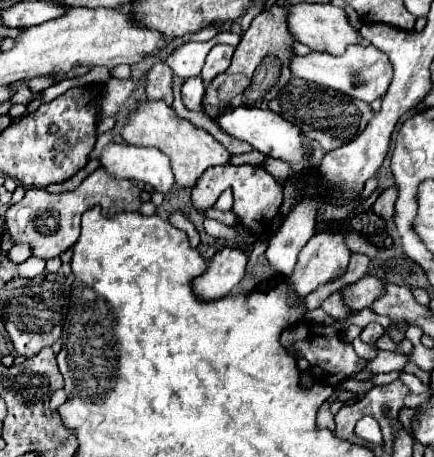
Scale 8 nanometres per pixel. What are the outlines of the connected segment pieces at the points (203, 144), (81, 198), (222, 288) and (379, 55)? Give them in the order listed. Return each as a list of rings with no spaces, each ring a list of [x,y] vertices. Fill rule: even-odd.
[[[144,101],[140,103],[126,119],[122,127],[122,137],[126,143],[132,145],[146,145],[146,147],[156,147],[164,155],[170,157],[172,171],[174,171],[174,181],[180,187],[194,187],[198,177],[212,165],[224,165],[228,163],[230,153],[206,131],[192,127],[190,121],[180,119],[176,111],[166,105],[164,101]]]
[[[98,167],[92,175],[88,175],[82,181],[78,189],[68,193],[54,195],[54,193],[48,193],[46,189],[28,189],[24,199],[8,209],[4,225],[10,229],[10,235],[14,237],[16,243],[28,243],[32,245],[32,253],[36,257],[52,259],[64,253],[66,249],[70,249],[78,241],[82,213],[96,205],[102,209],[102,215],[106,217],[114,215],[114,207],[116,207],[116,213],[138,211],[138,207],[142,205],[140,189],[130,181],[122,181],[108,175],[104,167]]]
[[[222,247],[210,261],[204,275],[196,277],[192,287],[202,299],[220,299],[230,293],[246,275],[248,255],[240,247]]]
[[[350,45],[350,47],[346,47],[344,55],[338,55],[338,57],[330,55],[330,53],[318,53],[318,51],[310,51],[304,57],[294,55],[290,59],[290,71],[294,77],[342,91],[364,103],[372,103],[374,99],[382,97],[392,79],[392,67],[390,67],[390,61],[386,59],[386,53],[378,51],[378,47],[374,47],[374,45],[368,45],[368,47]]]

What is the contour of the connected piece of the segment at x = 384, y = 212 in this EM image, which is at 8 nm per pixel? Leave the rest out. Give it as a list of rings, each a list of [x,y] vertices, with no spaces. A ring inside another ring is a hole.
[[[392,187],[392,189],[386,189],[378,197],[378,201],[374,203],[372,209],[374,209],[374,213],[378,213],[384,219],[392,219],[392,215],[394,215],[394,201],[396,201],[396,189]]]

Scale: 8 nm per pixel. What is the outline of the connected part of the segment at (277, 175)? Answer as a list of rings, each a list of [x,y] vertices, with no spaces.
[[[268,158],[262,167],[268,173],[272,173],[274,179],[288,179],[290,165],[282,160]]]

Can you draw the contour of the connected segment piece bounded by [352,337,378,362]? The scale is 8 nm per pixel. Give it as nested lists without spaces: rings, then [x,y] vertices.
[[[356,337],[353,340],[352,345],[353,345],[356,353],[359,355],[359,357],[362,357],[363,359],[366,359],[367,362],[374,359],[374,357],[376,356],[376,353],[378,351],[375,344],[364,343],[360,339],[360,337]]]

